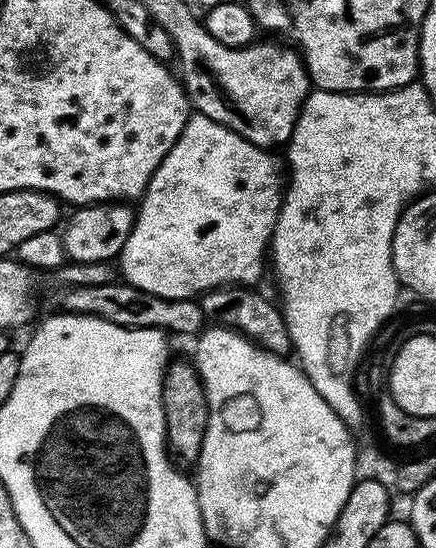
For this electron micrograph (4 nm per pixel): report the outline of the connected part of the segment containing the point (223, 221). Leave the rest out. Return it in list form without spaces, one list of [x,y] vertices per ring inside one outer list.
[[[193,113],[140,199],[136,224],[118,257],[121,279],[136,289],[171,300],[193,299],[214,288],[257,285],[283,204],[284,180],[271,156],[267,149],[254,146],[236,131]]]

